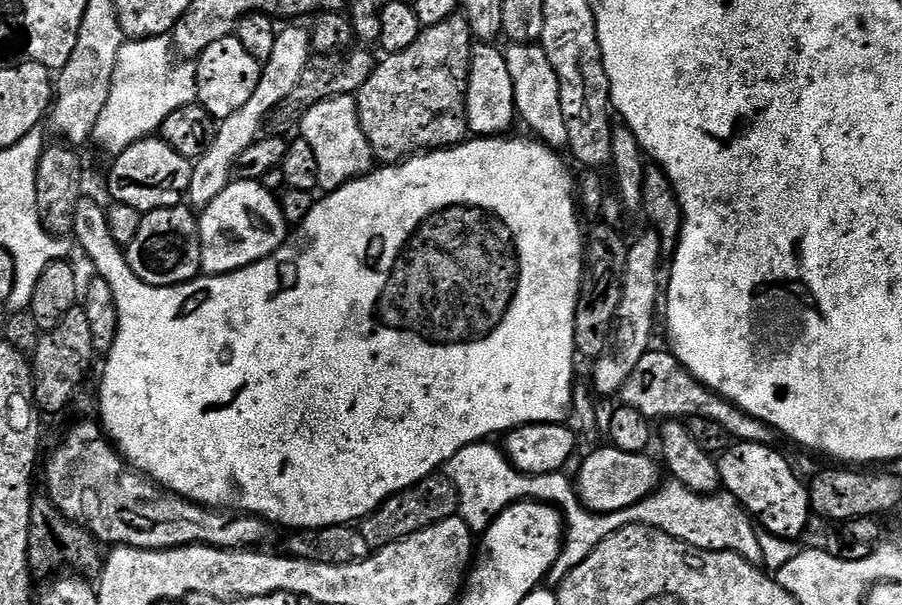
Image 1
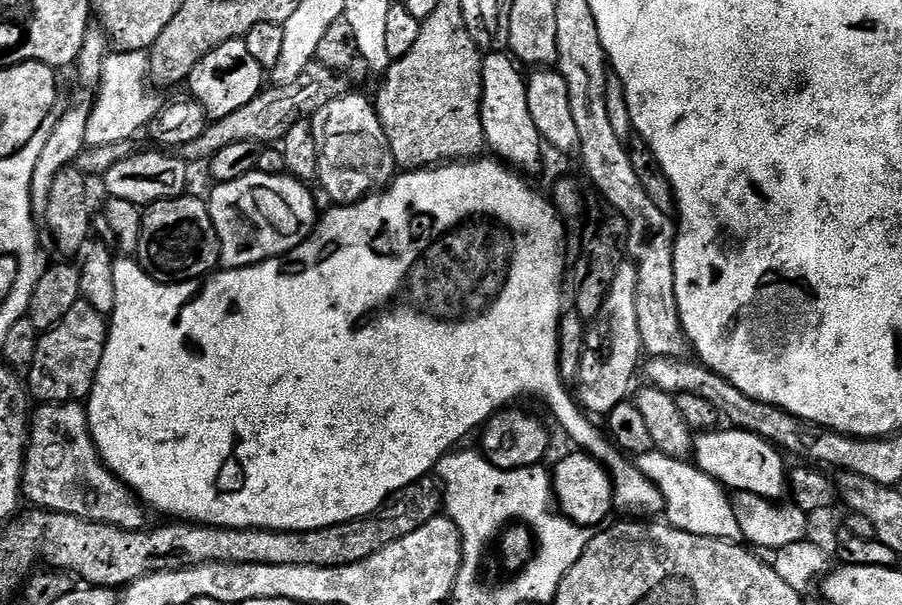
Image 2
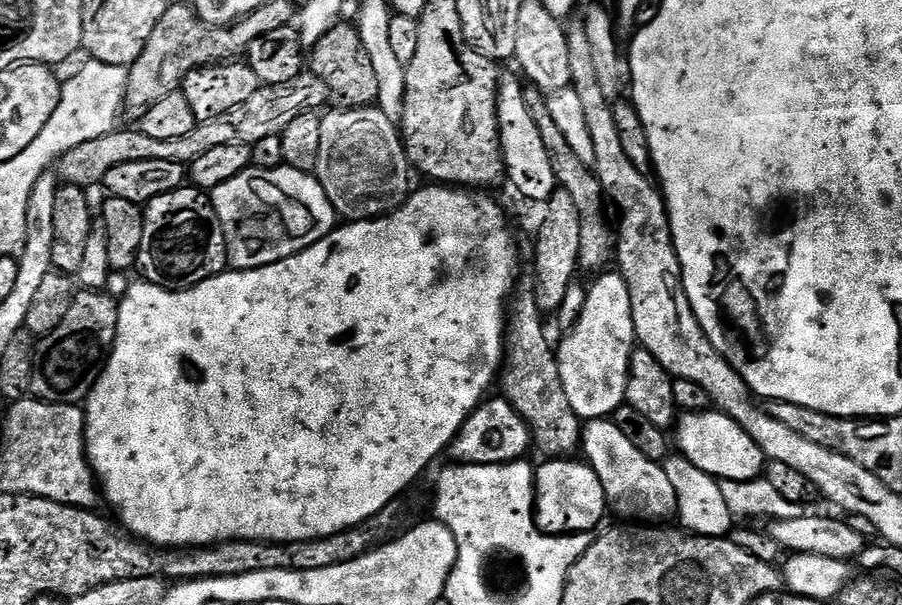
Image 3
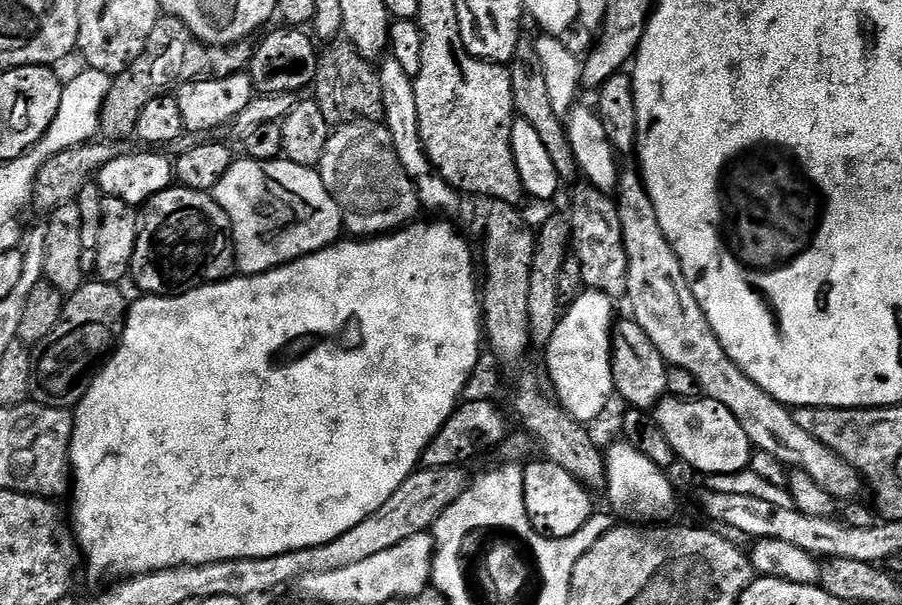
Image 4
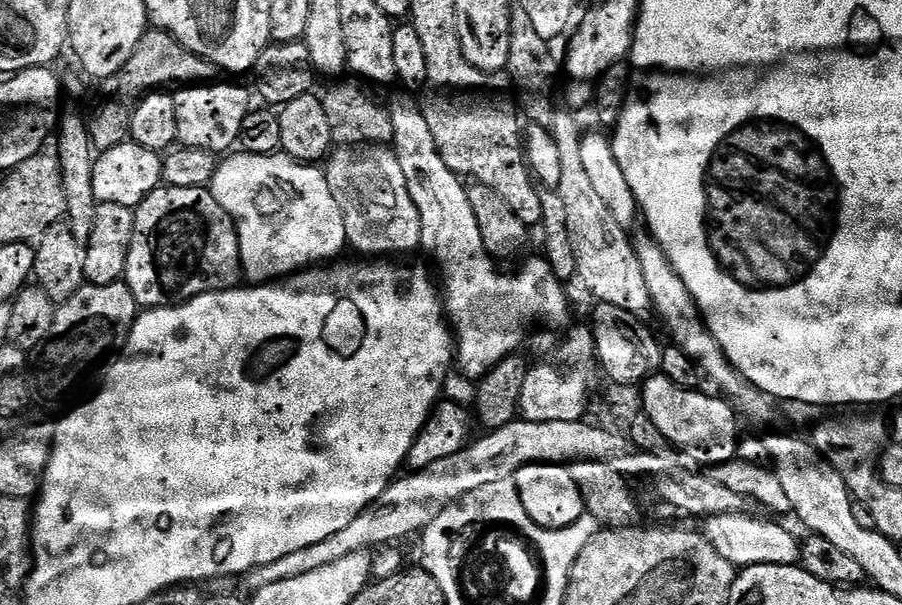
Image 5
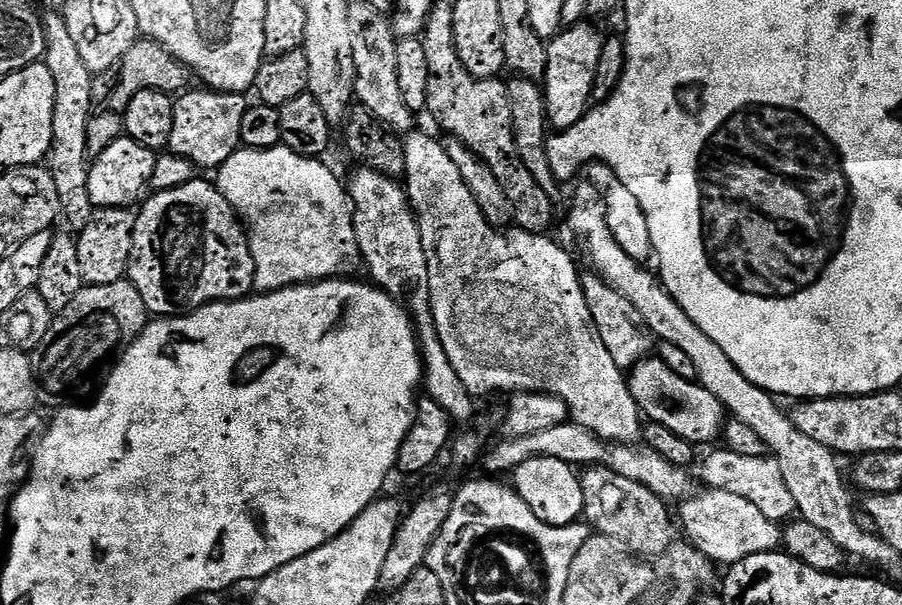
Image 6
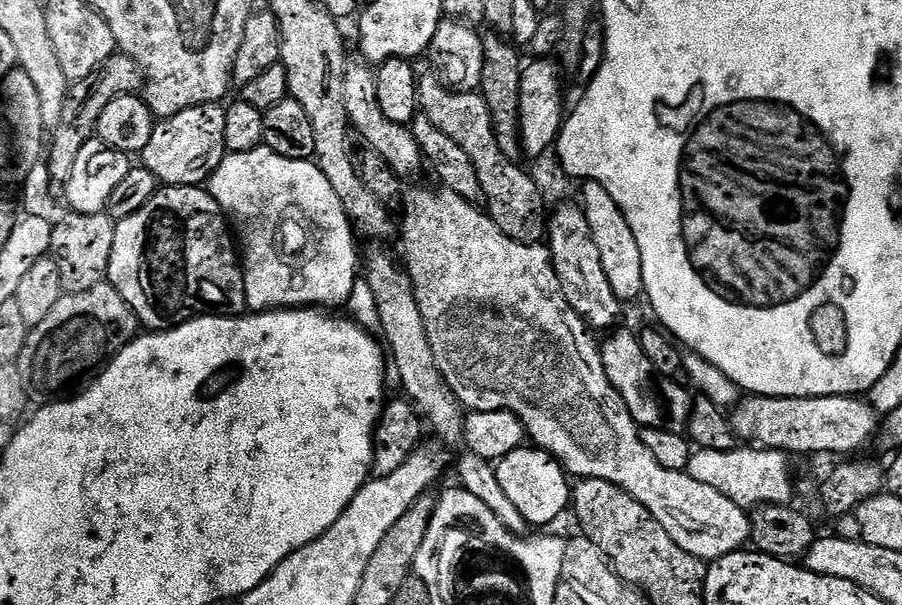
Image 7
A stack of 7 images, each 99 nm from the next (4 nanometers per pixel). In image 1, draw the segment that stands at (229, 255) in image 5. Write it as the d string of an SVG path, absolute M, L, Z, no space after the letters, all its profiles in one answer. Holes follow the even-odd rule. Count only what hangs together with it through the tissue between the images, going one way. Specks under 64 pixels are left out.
M188 206L159 208L143 213L138 234L134 242L127 245L126 255L132 269L142 273L143 279L150 284L156 284L159 288L189 284L202 272L202 242L197 213Z

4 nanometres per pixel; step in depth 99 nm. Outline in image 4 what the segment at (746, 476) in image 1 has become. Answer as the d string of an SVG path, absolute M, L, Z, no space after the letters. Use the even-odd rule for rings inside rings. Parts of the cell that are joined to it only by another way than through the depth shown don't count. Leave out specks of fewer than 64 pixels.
M665 395L654 409L656 424L662 426L666 442L676 451L681 461L685 460L692 468L704 472L705 477L722 474L738 474L751 465L753 446L746 430L738 426L738 418L722 406L707 398L699 400L679 400Z

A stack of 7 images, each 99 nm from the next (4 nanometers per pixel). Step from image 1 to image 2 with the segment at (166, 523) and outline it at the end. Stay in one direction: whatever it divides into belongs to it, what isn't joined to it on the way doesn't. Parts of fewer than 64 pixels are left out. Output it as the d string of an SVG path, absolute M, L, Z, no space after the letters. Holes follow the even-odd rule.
M83 403L45 404L31 413L30 431L28 433L28 451L24 453L24 479L22 481L22 496L29 505L40 510L61 512L89 520L92 524L109 524L127 532L138 532L145 527L145 505L140 503L139 496L128 485L123 484L117 476L104 464L92 431L88 425L88 413Z

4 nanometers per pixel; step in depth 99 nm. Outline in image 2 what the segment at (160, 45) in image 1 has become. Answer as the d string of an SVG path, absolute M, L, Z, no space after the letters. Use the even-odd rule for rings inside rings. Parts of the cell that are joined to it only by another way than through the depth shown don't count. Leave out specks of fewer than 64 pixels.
M113 51L104 59L104 69L94 96L88 123L89 141L96 144L123 144L131 141L135 132L143 133L162 107L162 100L155 94L148 79L148 52Z

